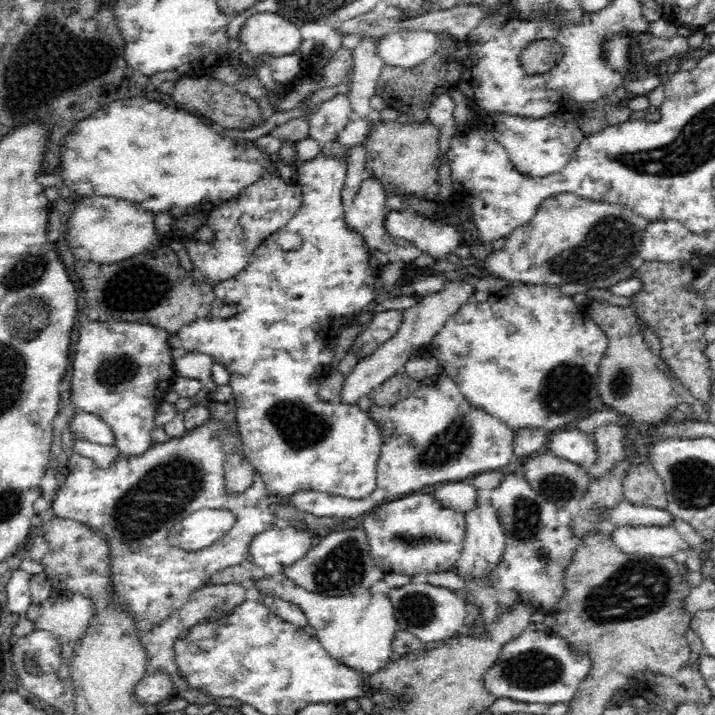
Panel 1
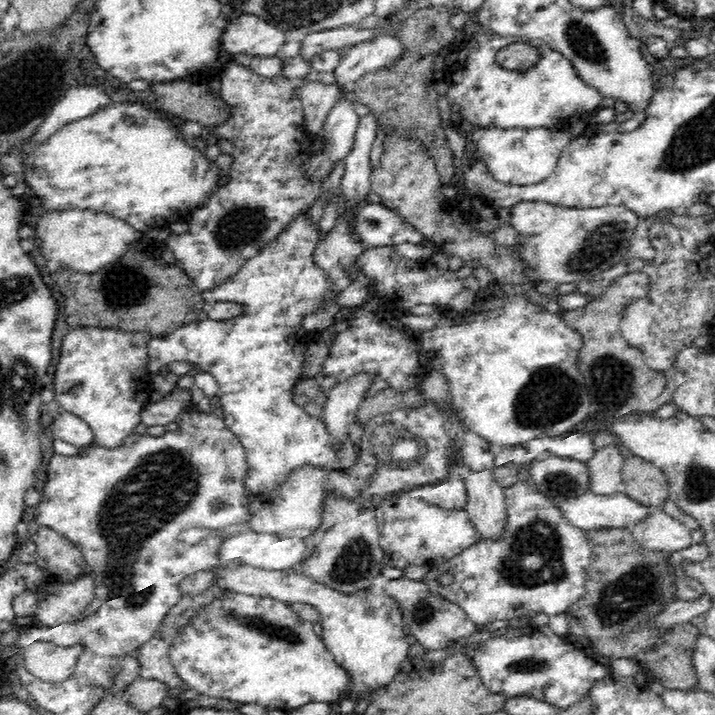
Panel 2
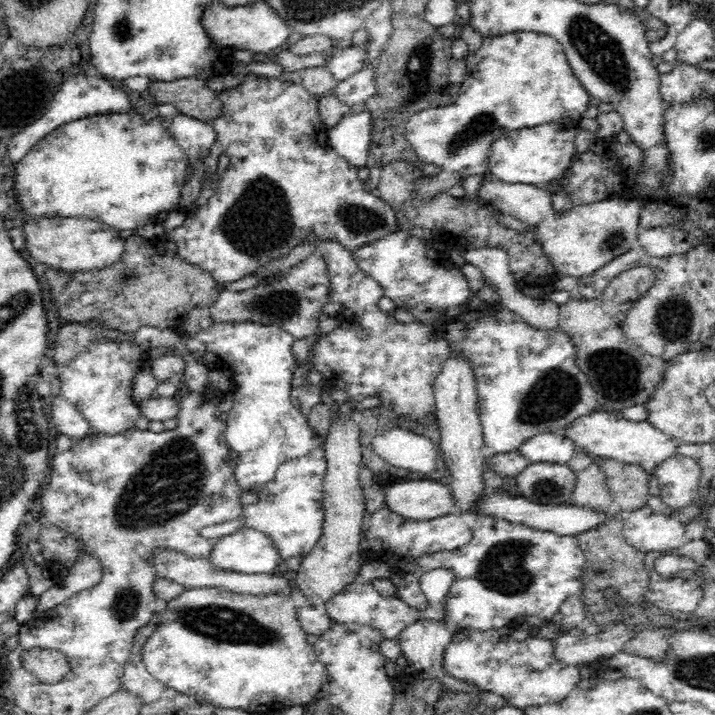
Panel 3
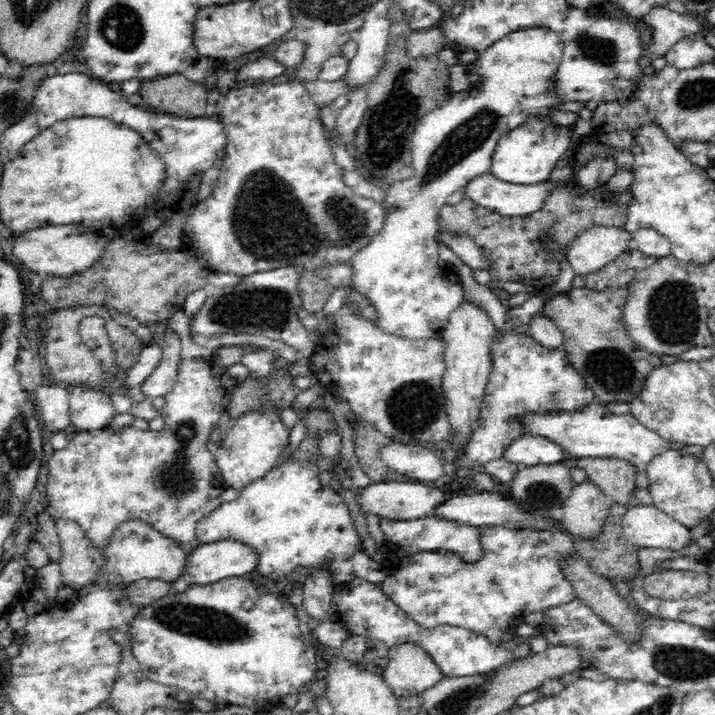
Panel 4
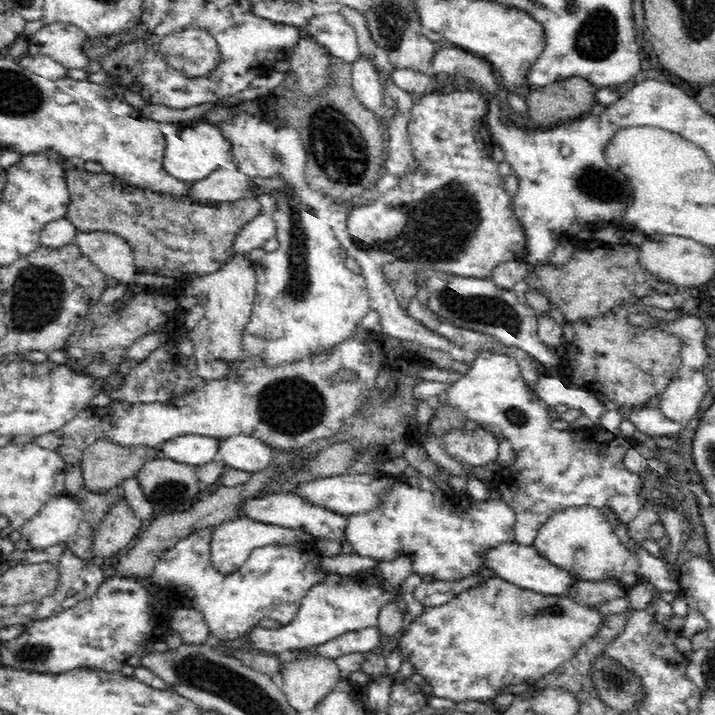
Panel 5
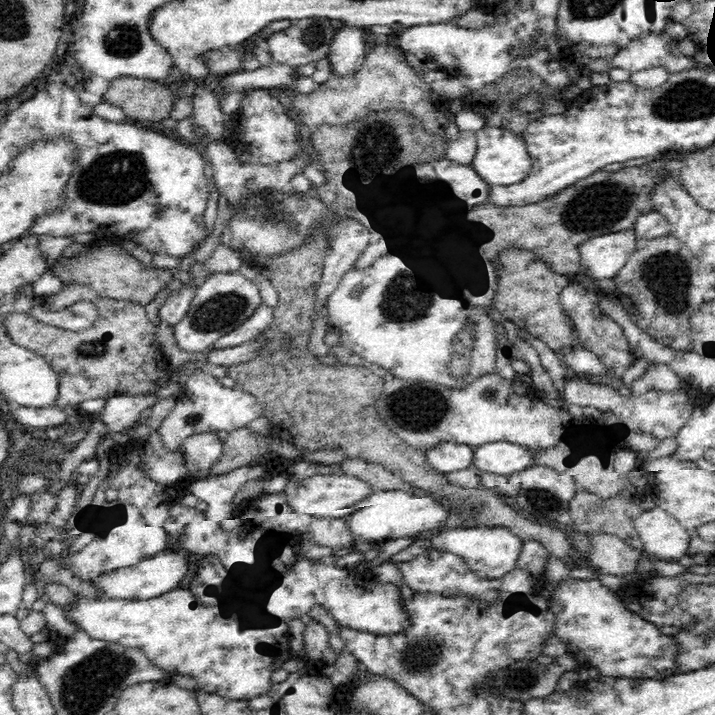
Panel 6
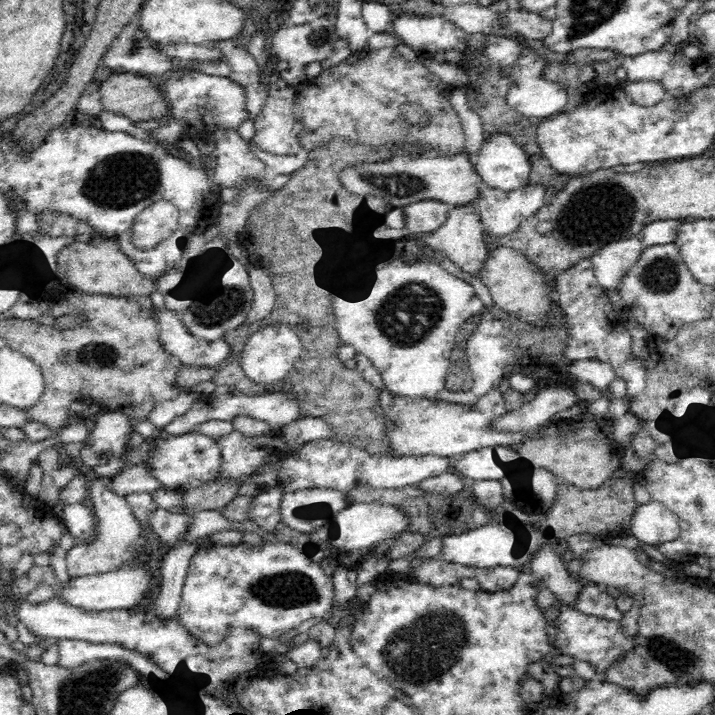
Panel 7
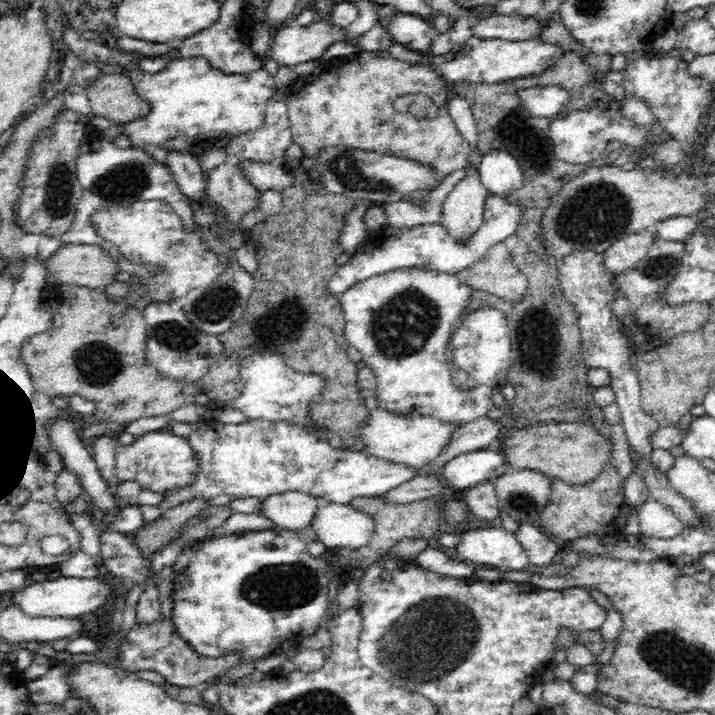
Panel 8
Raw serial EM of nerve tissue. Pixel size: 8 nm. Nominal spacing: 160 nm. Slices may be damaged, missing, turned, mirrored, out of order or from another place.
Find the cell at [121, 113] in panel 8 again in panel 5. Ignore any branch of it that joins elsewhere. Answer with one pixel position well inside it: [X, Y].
[563, 98]

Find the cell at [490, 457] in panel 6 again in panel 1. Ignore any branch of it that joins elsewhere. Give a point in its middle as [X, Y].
[573, 445]

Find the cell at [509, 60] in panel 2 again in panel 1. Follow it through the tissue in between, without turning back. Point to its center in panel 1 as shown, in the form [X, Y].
[543, 57]

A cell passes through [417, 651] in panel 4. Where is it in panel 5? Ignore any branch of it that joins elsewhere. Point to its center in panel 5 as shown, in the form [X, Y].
[305, 678]

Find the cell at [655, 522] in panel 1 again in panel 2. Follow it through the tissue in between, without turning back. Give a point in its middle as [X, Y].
[589, 511]

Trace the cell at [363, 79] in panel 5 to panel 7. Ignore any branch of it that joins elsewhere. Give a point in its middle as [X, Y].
[351, 28]

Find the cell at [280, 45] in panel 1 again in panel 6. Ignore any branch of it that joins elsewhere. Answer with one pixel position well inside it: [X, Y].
[189, 29]

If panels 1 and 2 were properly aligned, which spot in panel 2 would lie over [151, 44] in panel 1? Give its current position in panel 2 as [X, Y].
[143, 48]

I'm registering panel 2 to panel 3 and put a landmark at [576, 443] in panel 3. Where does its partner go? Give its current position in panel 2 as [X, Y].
[584, 439]

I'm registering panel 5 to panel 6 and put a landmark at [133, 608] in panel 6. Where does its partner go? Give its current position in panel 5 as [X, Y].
[578, 610]

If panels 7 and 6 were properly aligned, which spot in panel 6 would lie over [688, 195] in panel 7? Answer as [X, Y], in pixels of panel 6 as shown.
[687, 187]

